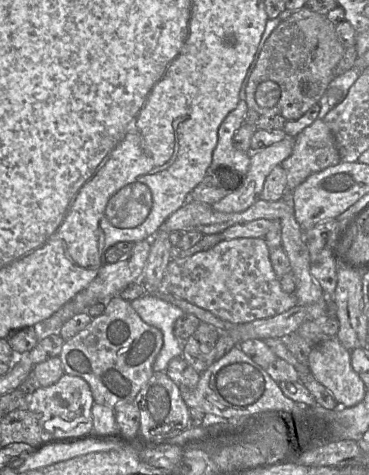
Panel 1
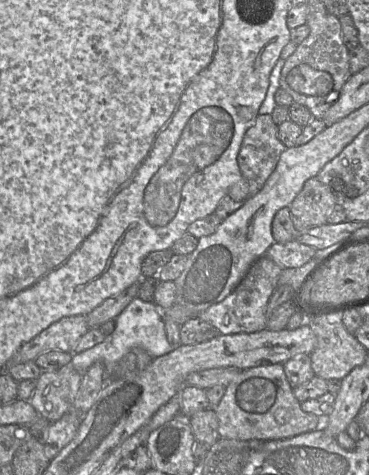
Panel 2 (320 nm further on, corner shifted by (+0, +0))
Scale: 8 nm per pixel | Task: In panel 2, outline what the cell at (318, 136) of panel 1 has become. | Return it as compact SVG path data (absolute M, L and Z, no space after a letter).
M317 177L308 179L290 204L294 227L299 232L327 224L327 218L337 204L333 190Z

